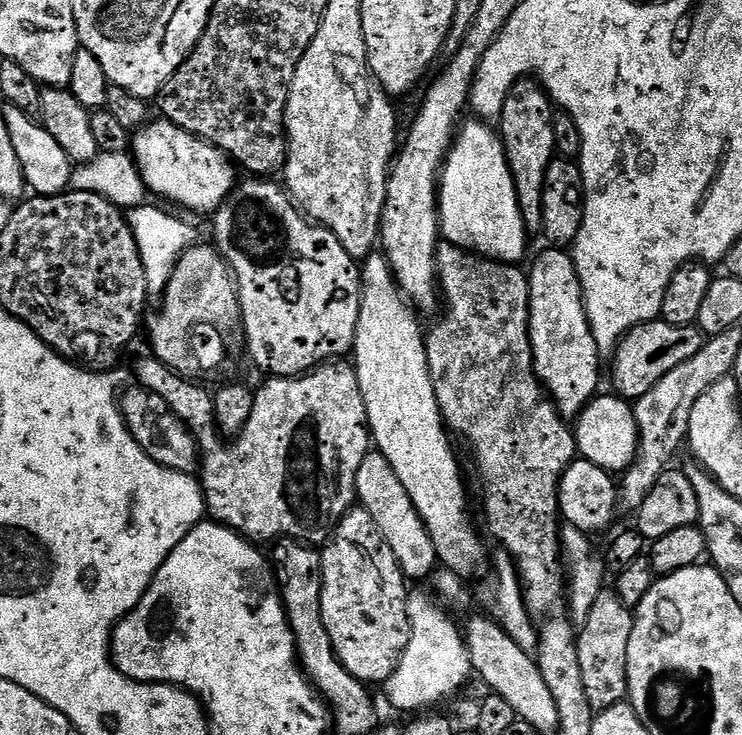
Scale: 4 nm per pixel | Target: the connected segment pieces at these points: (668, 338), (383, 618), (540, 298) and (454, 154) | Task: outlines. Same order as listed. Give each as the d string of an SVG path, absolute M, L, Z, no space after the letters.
M662 319L651 320L645 324L639 324L630 329L611 353L612 360L612 384L615 395L635 402L662 379L665 374L670 374L674 366L694 358L698 350L702 350L706 337L695 326L670 326L670 322Z
M359 506L344 513L322 555L322 622L326 622L326 634L330 634L336 657L364 685L383 685L394 674L410 642L410 588L404 571L394 558L394 550L374 526L374 518Z
M545 247L545 252L527 273L530 290L530 346L532 365L560 415L579 417L597 395L600 384L602 354L594 342L588 315L584 309L584 291L578 278L576 263L563 248Z
M475 122L457 131L448 159L438 173L438 215L440 218L440 234L447 243L463 248L474 256L483 256L485 260L499 260L502 264L521 263L524 251L528 248L530 233L524 226L524 219L518 206L518 198L514 190L514 178L510 174L508 159L504 153L504 143L499 135L492 132L487 123Z

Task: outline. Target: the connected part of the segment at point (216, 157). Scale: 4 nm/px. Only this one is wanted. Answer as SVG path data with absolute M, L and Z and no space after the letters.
M163 118L153 119L131 137L130 152L153 197L165 196L192 212L215 213L234 187L232 179L237 169L233 161L213 144L207 144Z

